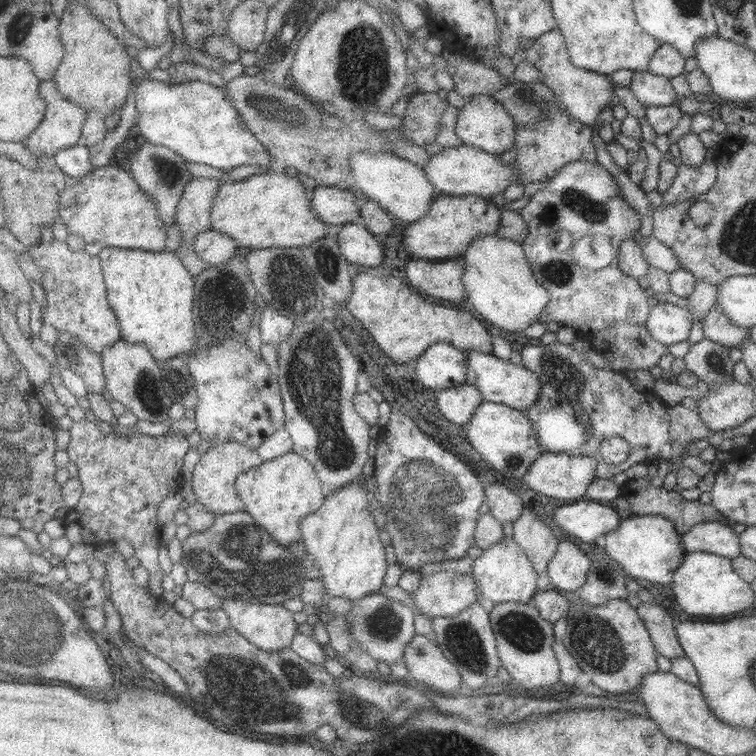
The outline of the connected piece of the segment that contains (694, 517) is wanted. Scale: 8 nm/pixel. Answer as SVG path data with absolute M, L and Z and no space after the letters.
M641 477L639 479L628 479L622 486L620 486L620 495L625 497L632 508L629 509L631 515L659 515L664 516L667 520L674 522L676 530L679 535L684 535L691 529L692 526L696 526L702 522L722 522L727 525L733 525L734 523L730 519L726 519L724 515L716 510L712 506L712 503L702 503L699 500L689 501L684 499L678 492L674 492L672 489L672 481L662 487L654 487L647 477Z

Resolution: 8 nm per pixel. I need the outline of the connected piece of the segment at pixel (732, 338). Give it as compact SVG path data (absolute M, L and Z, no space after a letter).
M715 303L704 316L702 324L705 338L718 344L739 348L751 339L751 330L734 324L718 303Z

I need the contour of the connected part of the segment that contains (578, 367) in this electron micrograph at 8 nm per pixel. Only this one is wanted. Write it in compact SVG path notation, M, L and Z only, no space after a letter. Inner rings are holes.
M554 341L549 345L530 345L524 347L522 353L522 366L538 376L542 381L542 390L537 403L526 410L528 418L537 432L538 442L544 451L551 453L566 453L570 456L589 456L599 461L596 469L598 478L614 478L619 472L628 470L630 466L648 463L650 459L669 458L674 462L687 455L687 447L682 446L670 434L670 413L665 404L651 390L638 390L624 372L594 368L586 361L584 353L575 350L569 344ZM611 436L621 436L630 445L630 454L624 462L610 464L604 460L600 445L603 440Z

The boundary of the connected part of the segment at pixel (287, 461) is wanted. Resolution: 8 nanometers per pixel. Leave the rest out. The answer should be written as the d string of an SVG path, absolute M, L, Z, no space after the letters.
M294 451L243 472L237 487L256 522L287 547L304 540L302 520L318 512L329 498L317 468L305 456Z

